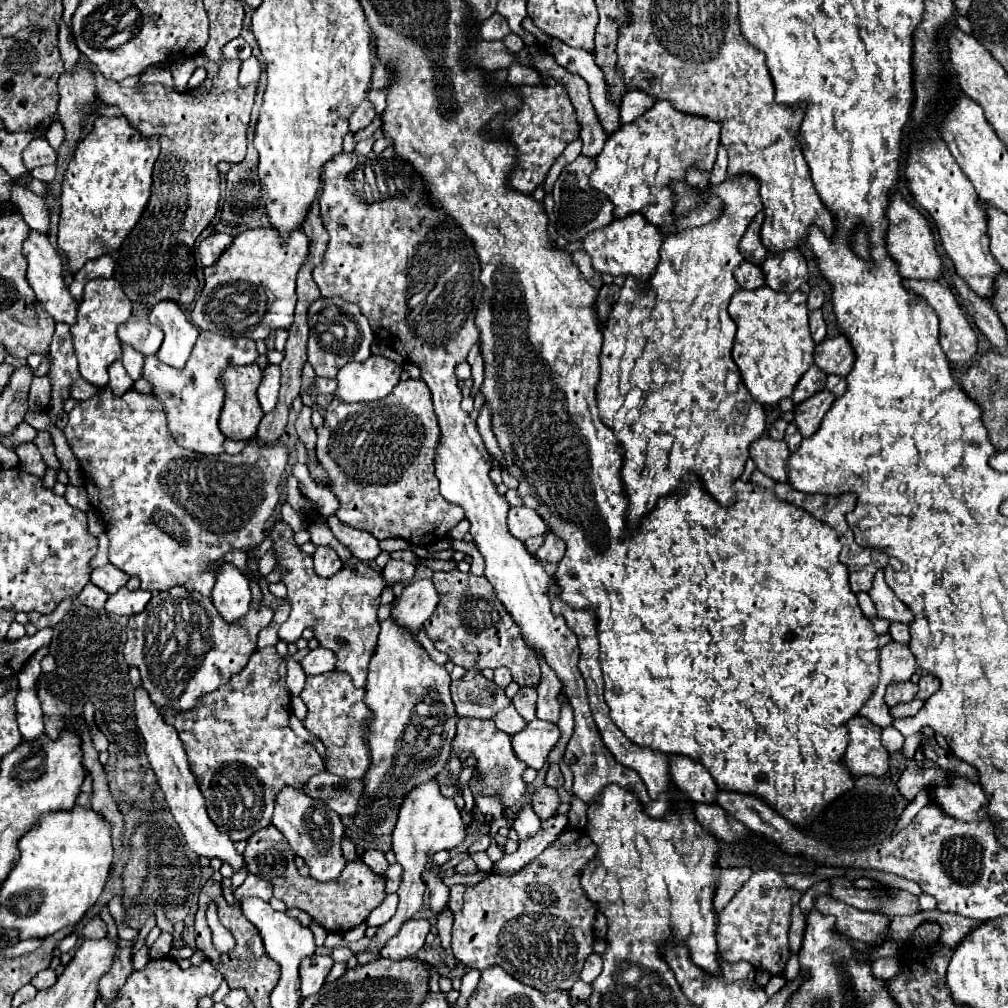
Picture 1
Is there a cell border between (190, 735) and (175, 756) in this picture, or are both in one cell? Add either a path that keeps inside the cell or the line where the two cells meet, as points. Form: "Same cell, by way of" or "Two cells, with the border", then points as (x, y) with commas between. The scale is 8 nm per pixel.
Two cells, with the border (160, 710), (164, 715), (164, 720), (178, 731), (179, 739), (187, 754), (190, 772), (194, 775), (200, 788)

